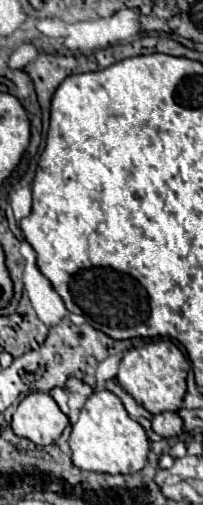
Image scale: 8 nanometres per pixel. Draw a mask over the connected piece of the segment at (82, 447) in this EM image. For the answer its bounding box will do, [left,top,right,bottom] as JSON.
[69,391,149,475]

